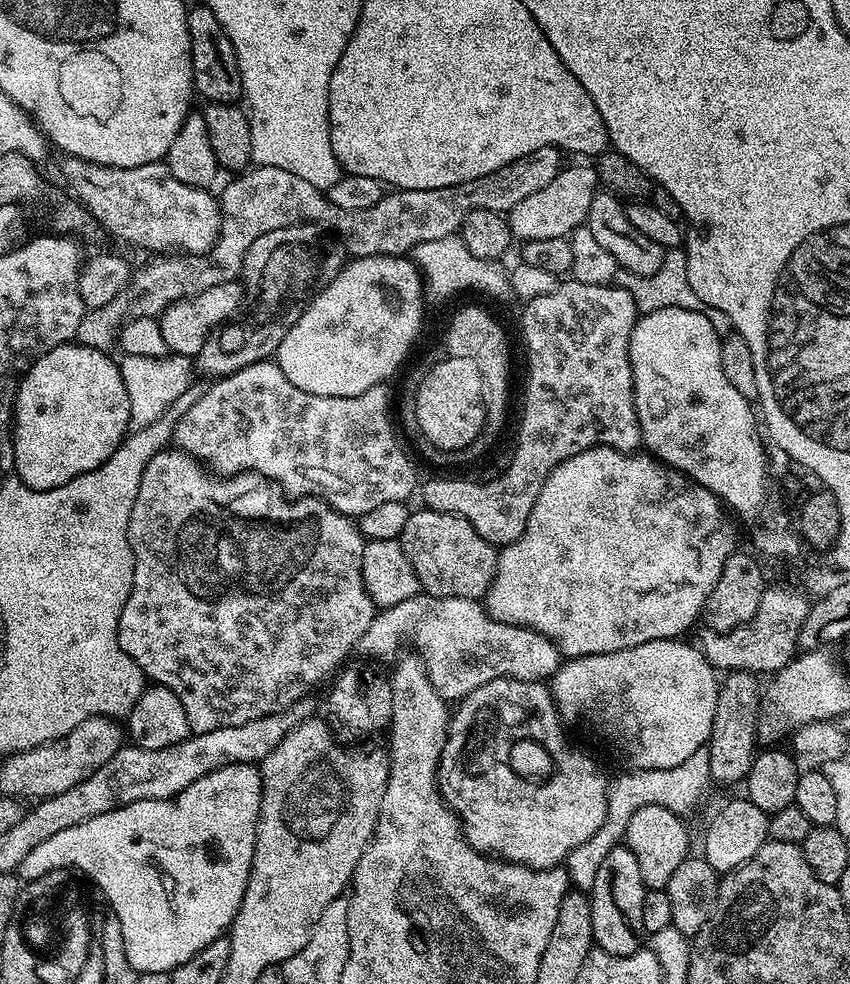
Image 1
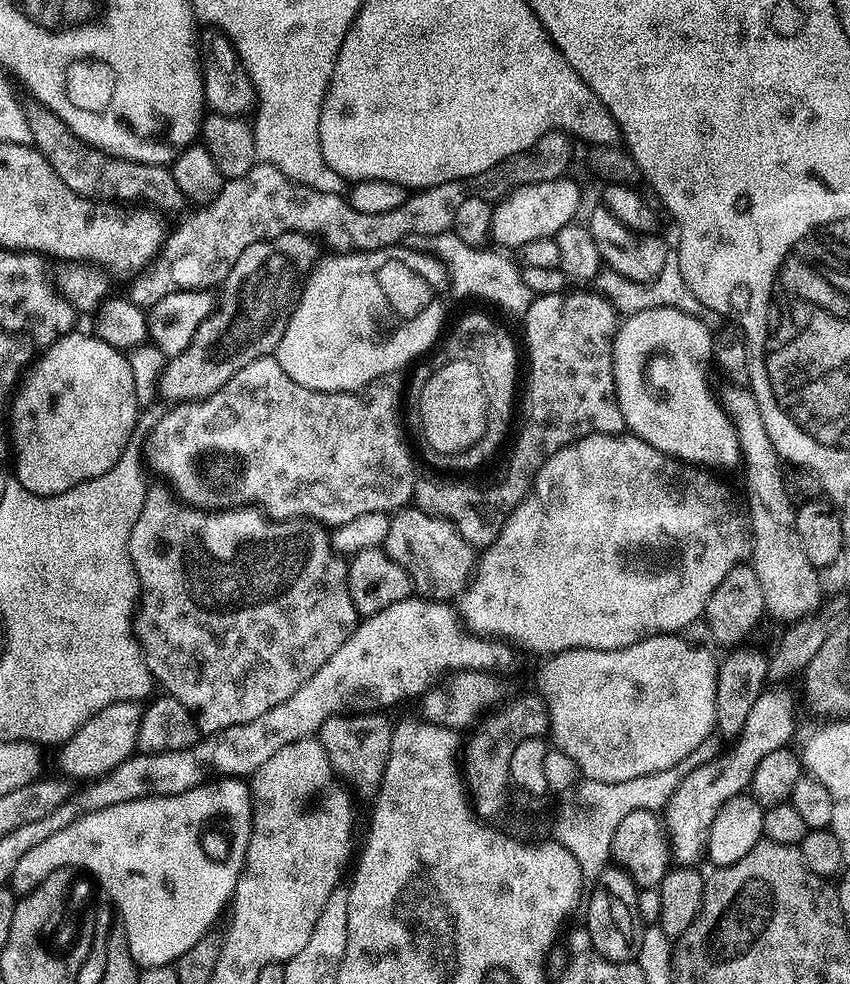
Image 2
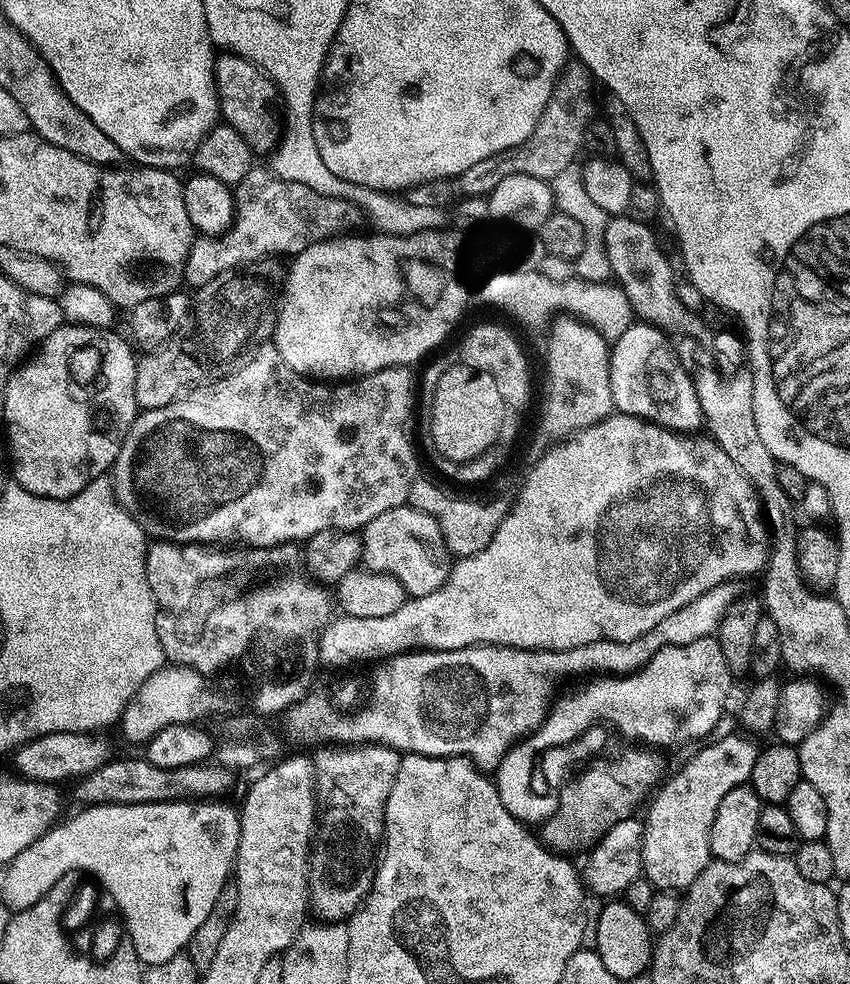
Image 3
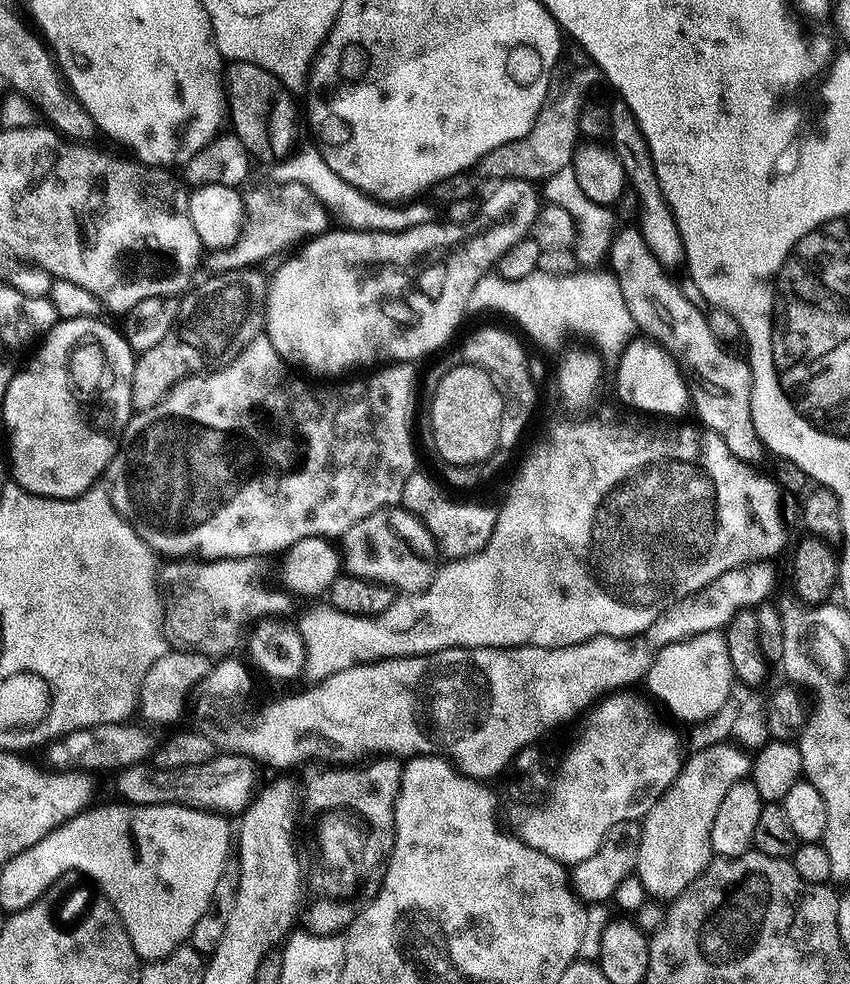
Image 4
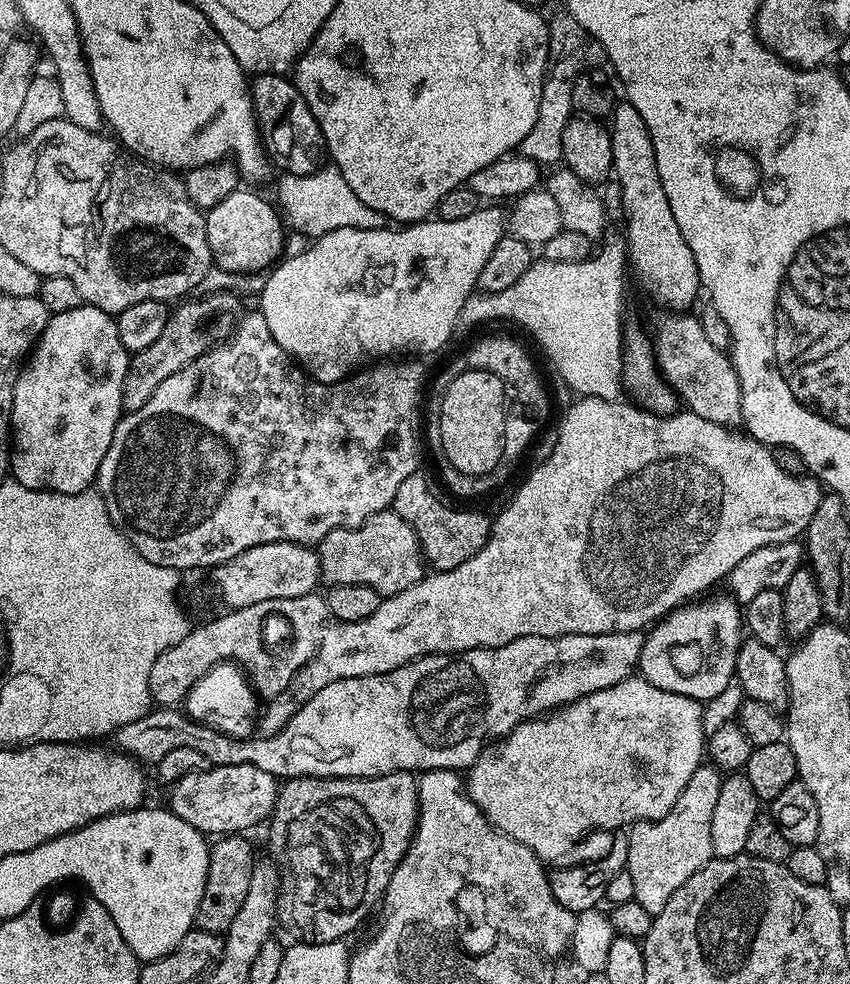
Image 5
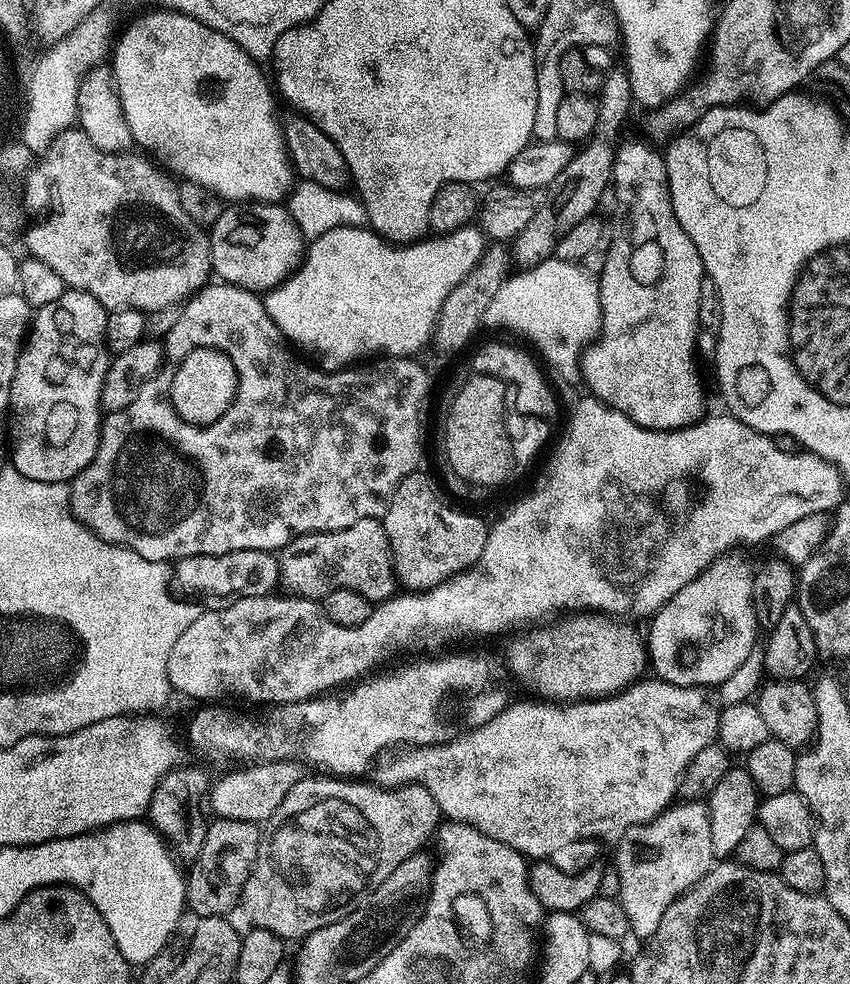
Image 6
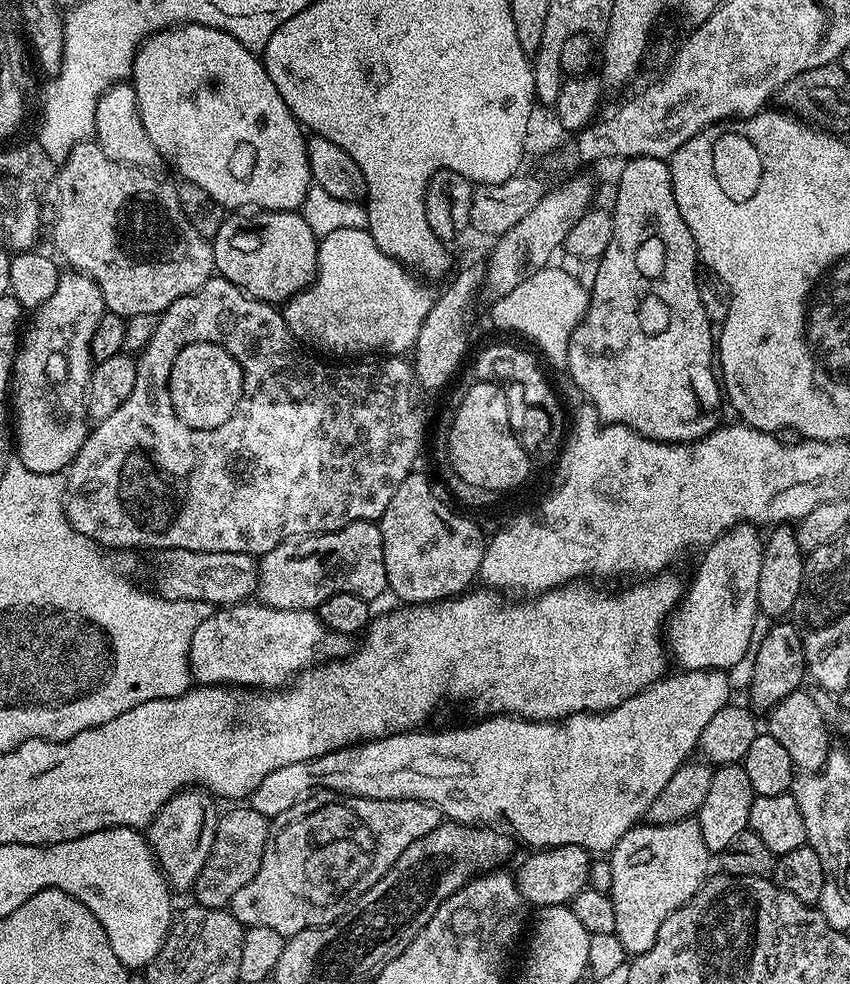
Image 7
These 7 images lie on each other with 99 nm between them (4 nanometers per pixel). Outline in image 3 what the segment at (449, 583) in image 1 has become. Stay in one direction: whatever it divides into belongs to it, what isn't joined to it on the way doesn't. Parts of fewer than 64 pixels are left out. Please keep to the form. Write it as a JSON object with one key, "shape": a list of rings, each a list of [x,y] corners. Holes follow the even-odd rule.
{"shape":[[[411,506],[378,514],[378,518],[364,525],[362,537],[363,567],[398,578],[405,593],[412,598],[434,594],[434,590],[446,582],[454,563],[446,538],[442,538],[442,530],[438,530],[438,522],[434,522],[430,514],[422,514],[422,510]]]}

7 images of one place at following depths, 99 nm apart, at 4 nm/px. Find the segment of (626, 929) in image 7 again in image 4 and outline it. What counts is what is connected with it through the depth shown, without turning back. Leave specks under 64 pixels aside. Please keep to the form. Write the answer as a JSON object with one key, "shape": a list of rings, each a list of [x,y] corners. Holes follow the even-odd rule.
{"shape":[[[732,742],[697,747],[692,757],[685,759],[680,766],[676,780],[662,794],[659,802],[644,815],[640,829],[640,845],[636,859],[634,875],[646,886],[649,897],[660,902],[671,902],[676,899],[694,878],[706,870],[706,866],[714,859],[710,842],[710,826],[714,826],[714,814],[718,814],[718,805],[726,798],[726,790],[734,786],[734,782],[745,779],[750,772],[750,756],[745,749]]]}

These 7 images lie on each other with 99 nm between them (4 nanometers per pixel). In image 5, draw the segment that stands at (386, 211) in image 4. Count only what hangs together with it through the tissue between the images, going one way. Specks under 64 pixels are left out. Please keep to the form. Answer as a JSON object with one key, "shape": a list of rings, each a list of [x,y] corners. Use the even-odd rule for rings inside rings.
{"shape":[[[322,166],[317,172],[311,172],[309,176],[293,176],[284,174],[277,186],[276,192],[280,195],[286,224],[289,229],[301,232],[307,238],[325,236],[334,230],[343,228],[371,228],[383,229],[386,218],[378,210],[370,210],[354,190],[350,190],[350,182],[342,178],[342,174],[335,166]]]}

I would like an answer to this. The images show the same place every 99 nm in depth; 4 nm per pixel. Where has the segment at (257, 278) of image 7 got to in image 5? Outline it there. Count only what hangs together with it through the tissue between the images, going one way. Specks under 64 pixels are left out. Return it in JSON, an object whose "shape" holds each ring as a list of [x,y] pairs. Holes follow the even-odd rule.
{"shape":[[[238,190],[230,198],[222,198],[218,206],[207,209],[206,238],[212,251],[213,265],[224,272],[260,272],[271,269],[281,259],[284,248],[286,224],[281,213],[272,209],[268,200],[259,196],[259,191]]]}

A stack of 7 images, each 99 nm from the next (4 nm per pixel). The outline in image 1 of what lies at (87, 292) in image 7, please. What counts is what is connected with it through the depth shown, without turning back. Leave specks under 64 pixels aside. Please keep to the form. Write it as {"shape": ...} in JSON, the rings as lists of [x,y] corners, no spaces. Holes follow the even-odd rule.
{"shape":[[[69,342],[38,357],[37,360],[28,367],[23,378],[20,379],[20,385],[16,387],[16,399],[14,401],[12,458],[14,461],[15,475],[26,486],[30,486],[34,490],[50,490],[51,488],[62,486],[66,482],[78,478],[78,474],[89,472],[98,466],[102,466],[108,461],[110,454],[114,454],[120,448],[120,443],[123,442],[124,437],[128,435],[132,423],[130,400],[127,398],[126,386],[120,373],[120,365],[115,359],[112,361],[108,356],[110,355],[107,351],[100,351],[77,342]]]}

